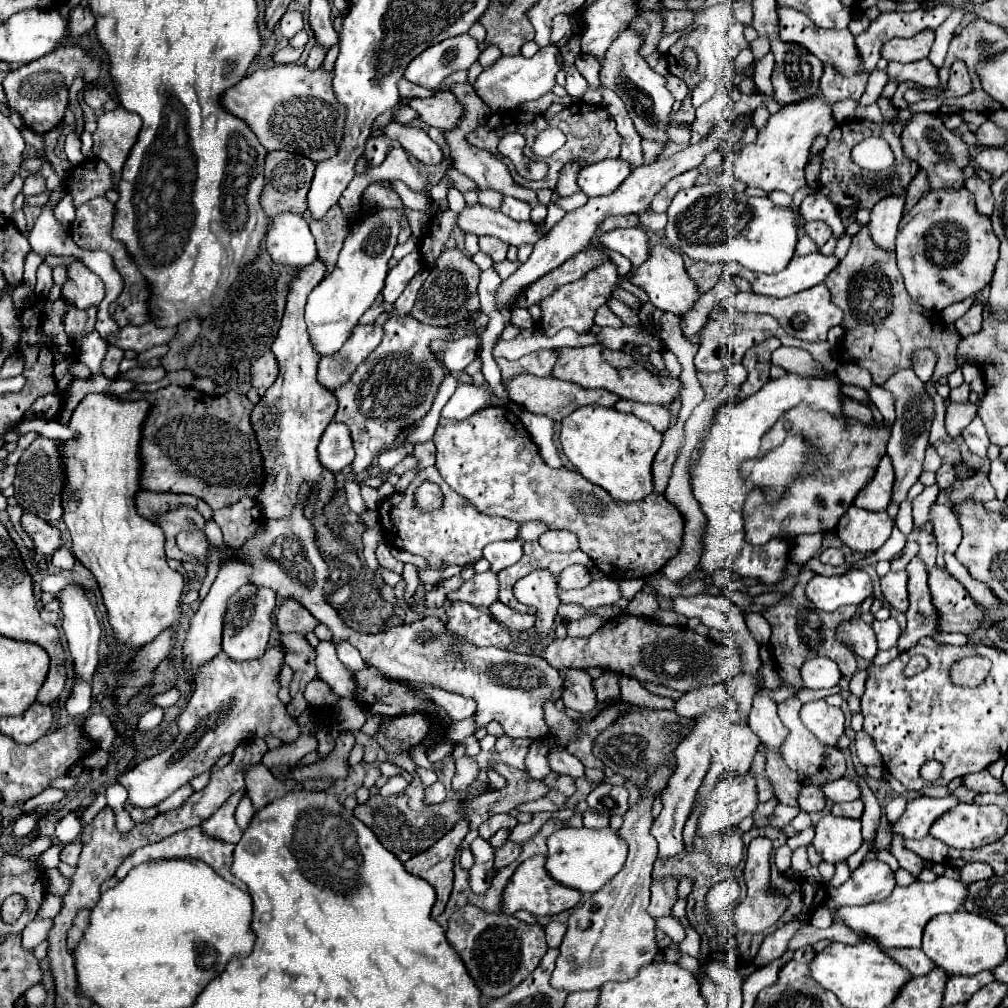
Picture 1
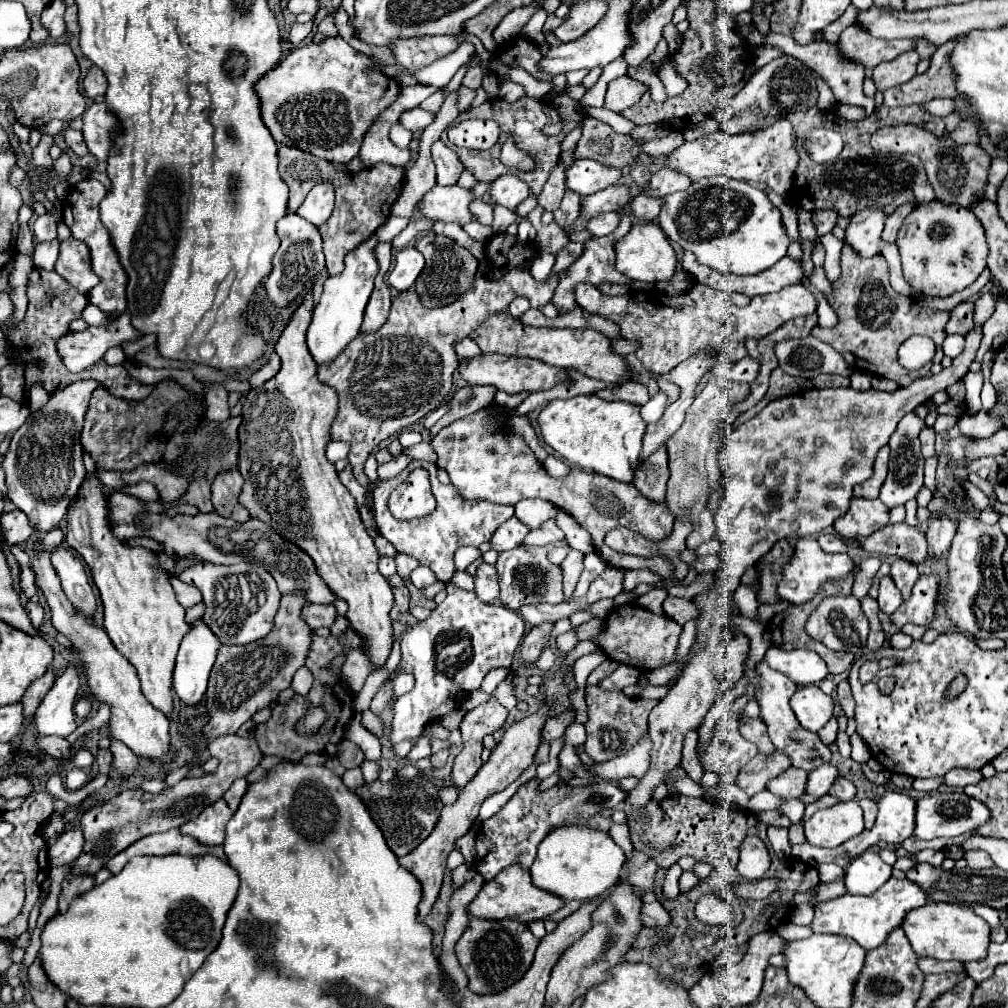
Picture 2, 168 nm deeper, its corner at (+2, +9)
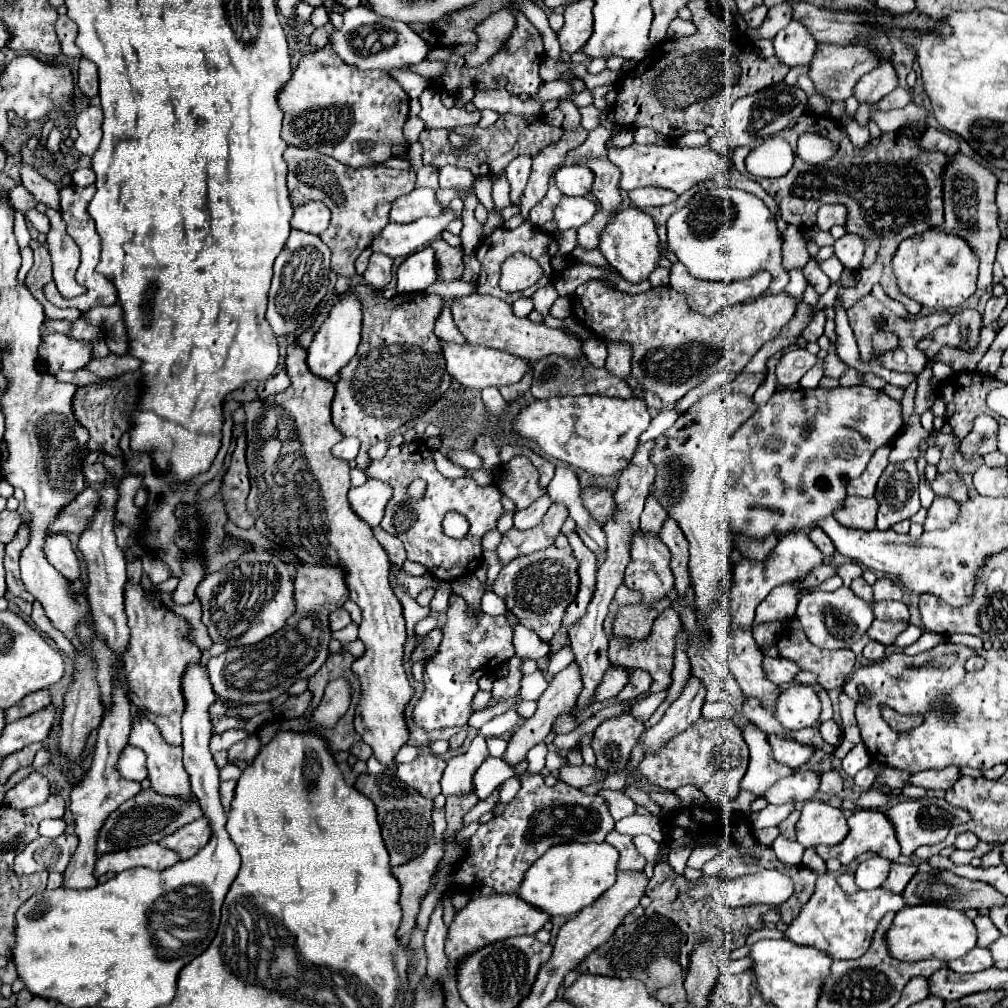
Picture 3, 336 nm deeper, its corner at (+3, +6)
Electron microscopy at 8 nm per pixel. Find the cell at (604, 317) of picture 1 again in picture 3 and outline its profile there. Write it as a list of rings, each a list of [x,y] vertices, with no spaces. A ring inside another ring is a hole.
[[[588,281],[574,293],[572,311],[578,323],[606,341],[628,343],[632,349],[632,377],[644,391],[658,395],[664,403],[680,401],[690,389],[718,371],[738,373],[756,351],[792,319],[798,301],[786,293],[762,295],[752,303],[738,303],[706,317],[694,313],[684,297],[668,285],[652,287],[640,295],[628,295]]]

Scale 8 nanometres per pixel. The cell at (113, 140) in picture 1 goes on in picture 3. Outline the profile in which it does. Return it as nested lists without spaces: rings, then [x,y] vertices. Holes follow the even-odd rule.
[[[86,107],[76,117],[76,129],[80,137],[74,141],[74,149],[92,157],[102,139],[102,107]]]

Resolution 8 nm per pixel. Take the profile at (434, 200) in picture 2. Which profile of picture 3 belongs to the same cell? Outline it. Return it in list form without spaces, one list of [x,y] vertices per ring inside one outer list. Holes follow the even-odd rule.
[[[414,189],[408,195],[398,197],[390,209],[390,221],[394,223],[412,223],[426,215],[442,213],[442,205],[436,201],[434,189]]]

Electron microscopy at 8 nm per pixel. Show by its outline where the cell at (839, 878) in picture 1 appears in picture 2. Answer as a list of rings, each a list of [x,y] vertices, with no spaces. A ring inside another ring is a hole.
[[[889,790],[885,792],[885,796],[879,800],[879,814],[877,814],[877,820],[875,820],[875,826],[871,830],[863,830],[857,838],[851,838],[849,842],[841,844],[839,848],[815,848],[811,844],[801,844],[801,846],[793,846],[793,856],[799,858],[799,856],[807,856],[807,858],[813,858],[817,862],[833,862],[833,864],[839,864],[839,866],[849,866],[851,860],[855,860],[859,854],[863,854],[869,846],[877,844],[877,842],[889,842],[889,844],[901,844],[905,838],[913,836],[913,830],[915,830],[915,810],[917,810],[917,800],[911,798],[909,794],[905,792],[895,792],[895,790]]]

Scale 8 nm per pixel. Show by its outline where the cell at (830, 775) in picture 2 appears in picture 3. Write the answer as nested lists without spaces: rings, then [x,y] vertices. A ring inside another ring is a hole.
[[[796,771],[790,777],[778,779],[766,793],[764,799],[774,805],[782,803],[806,803],[816,797],[820,779],[814,771]]]

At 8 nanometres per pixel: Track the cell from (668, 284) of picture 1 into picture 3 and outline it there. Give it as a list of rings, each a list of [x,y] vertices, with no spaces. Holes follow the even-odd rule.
[[[636,207],[620,209],[612,215],[604,231],[600,233],[600,251],[606,261],[626,279],[632,283],[640,283],[648,279],[648,275],[658,267],[658,233],[652,217]]]

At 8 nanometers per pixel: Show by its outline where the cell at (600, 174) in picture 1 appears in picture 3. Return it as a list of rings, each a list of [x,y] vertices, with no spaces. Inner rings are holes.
[[[566,165],[556,171],[554,181],[556,181],[556,187],[562,191],[562,195],[572,195],[572,197],[586,195],[588,197],[592,189],[592,171],[580,165]]]

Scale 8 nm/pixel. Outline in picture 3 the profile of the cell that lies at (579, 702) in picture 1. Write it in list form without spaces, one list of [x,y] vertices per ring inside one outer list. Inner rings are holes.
[[[622,713],[618,717],[606,719],[594,731],[592,749],[596,755],[596,765],[608,773],[612,769],[620,771],[628,765],[630,751],[638,743],[644,725],[636,721],[630,713]]]

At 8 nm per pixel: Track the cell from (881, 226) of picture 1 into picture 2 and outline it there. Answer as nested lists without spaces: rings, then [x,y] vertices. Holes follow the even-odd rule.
[[[881,206],[863,208],[861,212],[853,214],[851,224],[845,230],[845,240],[863,258],[871,258],[875,254],[883,254],[887,258],[887,262],[889,262],[893,288],[899,290],[905,296],[915,298],[917,292],[905,282],[905,278],[901,274],[901,260],[899,260],[899,254],[897,254],[897,246],[889,244],[889,242],[883,242],[883,238],[881,238],[885,220],[887,220],[887,214],[885,214],[885,210]]]

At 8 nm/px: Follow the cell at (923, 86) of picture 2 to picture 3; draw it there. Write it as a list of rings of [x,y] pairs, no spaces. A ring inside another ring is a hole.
[[[898,87],[898,89],[894,89],[892,93],[888,93],[884,99],[880,99],[880,101],[876,103],[876,107],[878,107],[880,111],[888,111],[888,109],[904,107],[904,105],[908,105],[912,99],[914,99],[914,97],[912,97],[912,93],[910,93],[908,89]]]

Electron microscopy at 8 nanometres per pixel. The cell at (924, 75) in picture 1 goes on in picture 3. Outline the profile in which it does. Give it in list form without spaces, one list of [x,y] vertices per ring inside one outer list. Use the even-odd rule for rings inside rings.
[[[878,65],[854,87],[854,97],[858,103],[878,103],[882,97],[892,93],[898,87],[898,75],[894,65]]]

